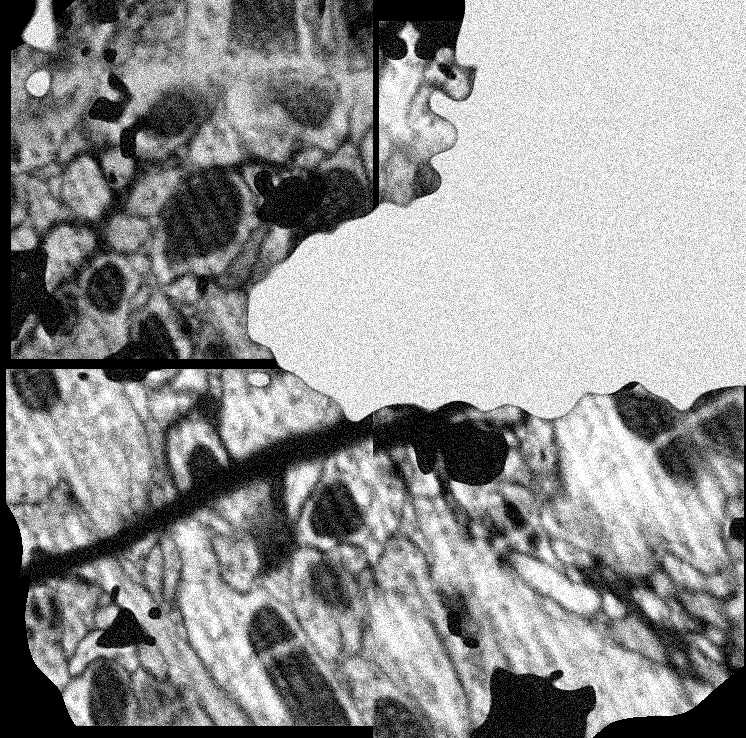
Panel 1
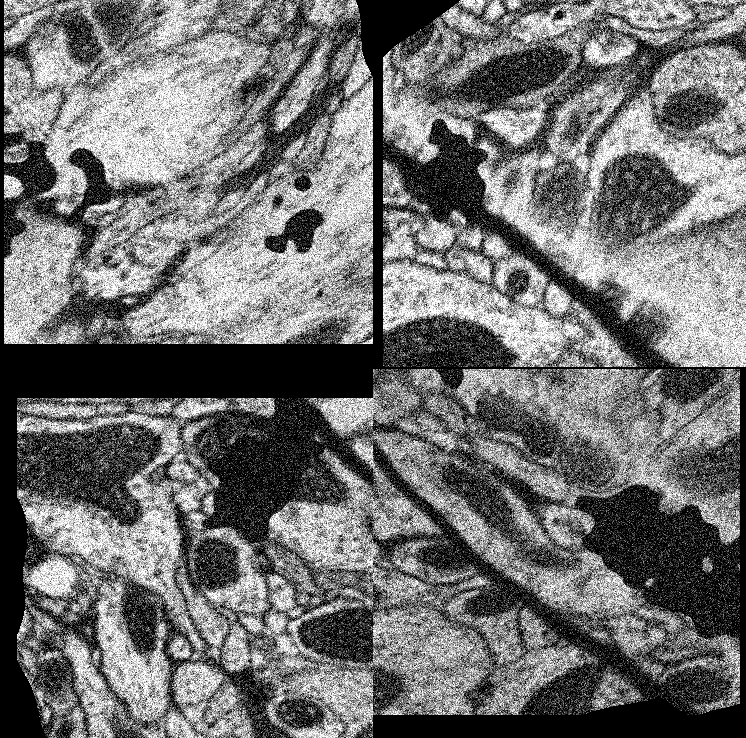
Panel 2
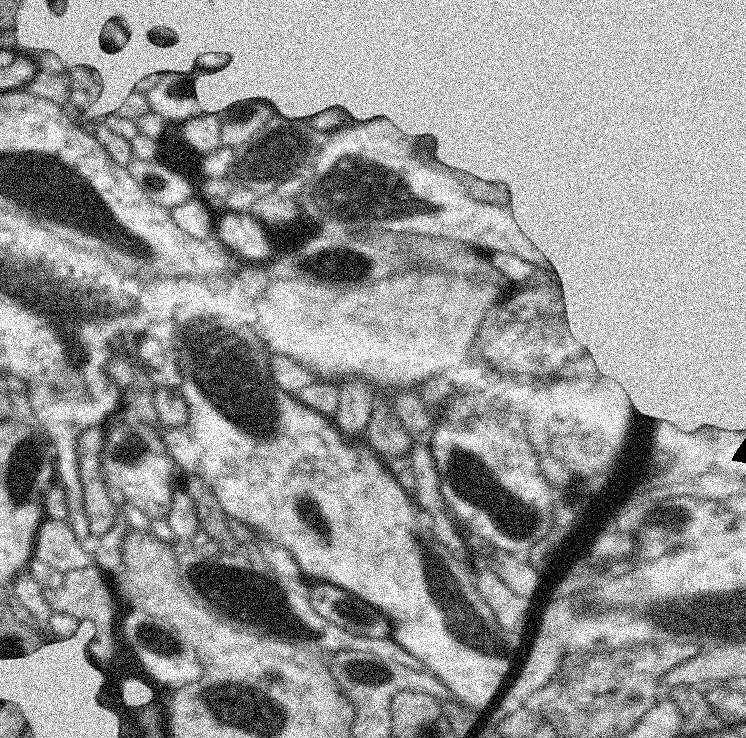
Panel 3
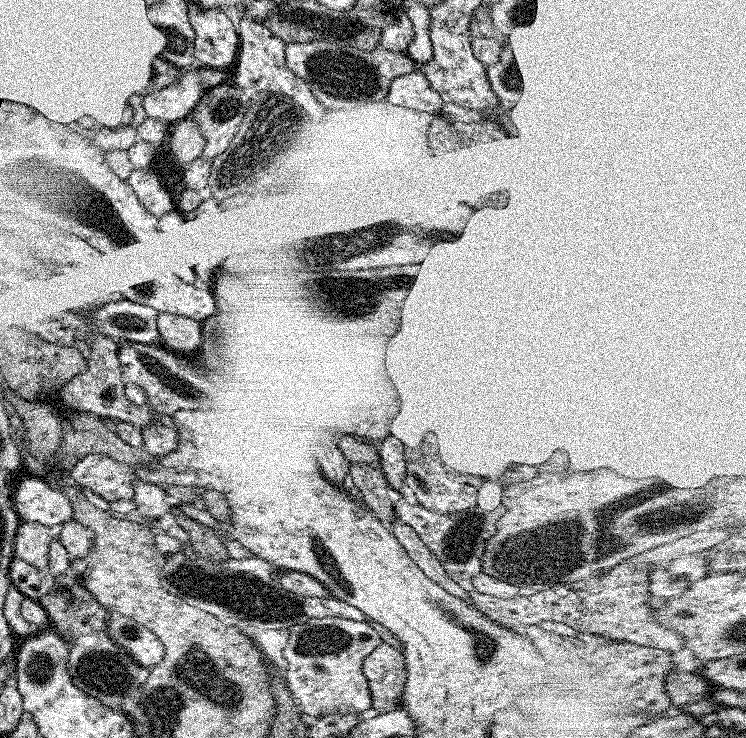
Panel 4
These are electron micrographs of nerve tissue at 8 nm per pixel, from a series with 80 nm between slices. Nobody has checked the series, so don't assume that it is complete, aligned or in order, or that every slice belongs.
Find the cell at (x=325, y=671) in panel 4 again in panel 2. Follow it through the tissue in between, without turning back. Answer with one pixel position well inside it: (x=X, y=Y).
(x=492, y=611)

